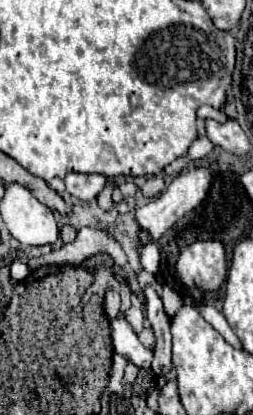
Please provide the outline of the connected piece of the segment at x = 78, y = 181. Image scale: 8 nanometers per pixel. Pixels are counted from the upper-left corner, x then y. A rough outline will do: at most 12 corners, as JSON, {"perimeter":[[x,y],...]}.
{"perimeter":[[66,175],[66,191],[90,201],[106,185],[104,175]]}

